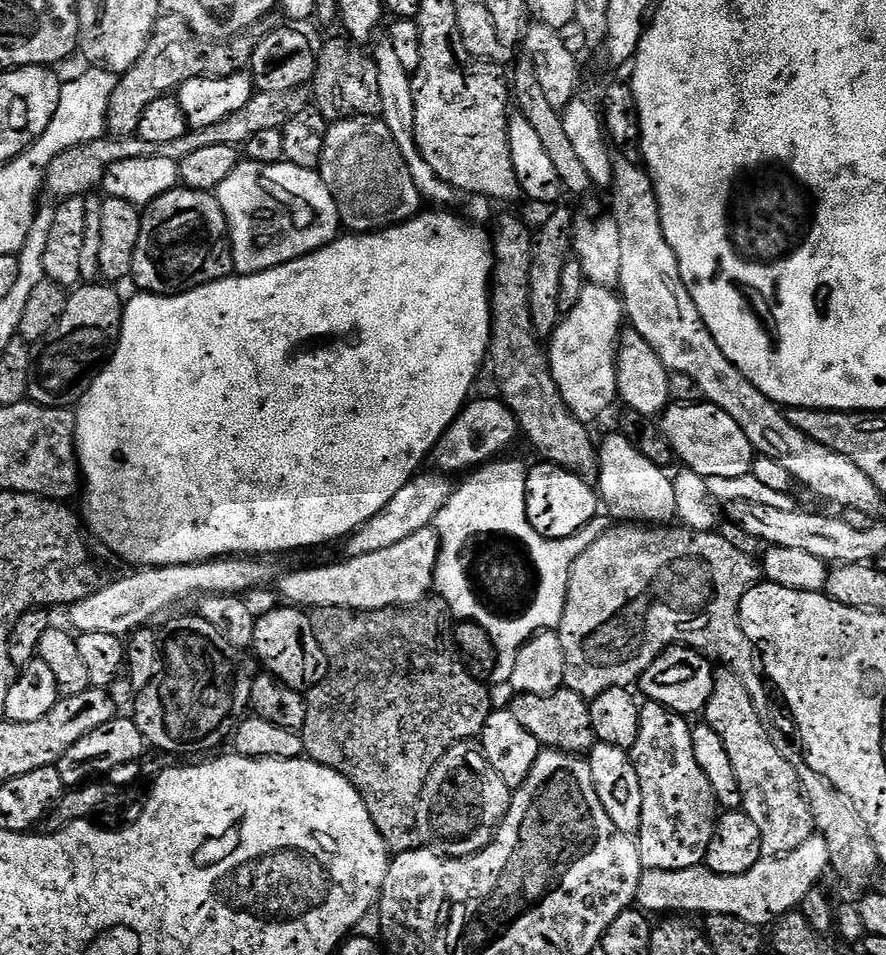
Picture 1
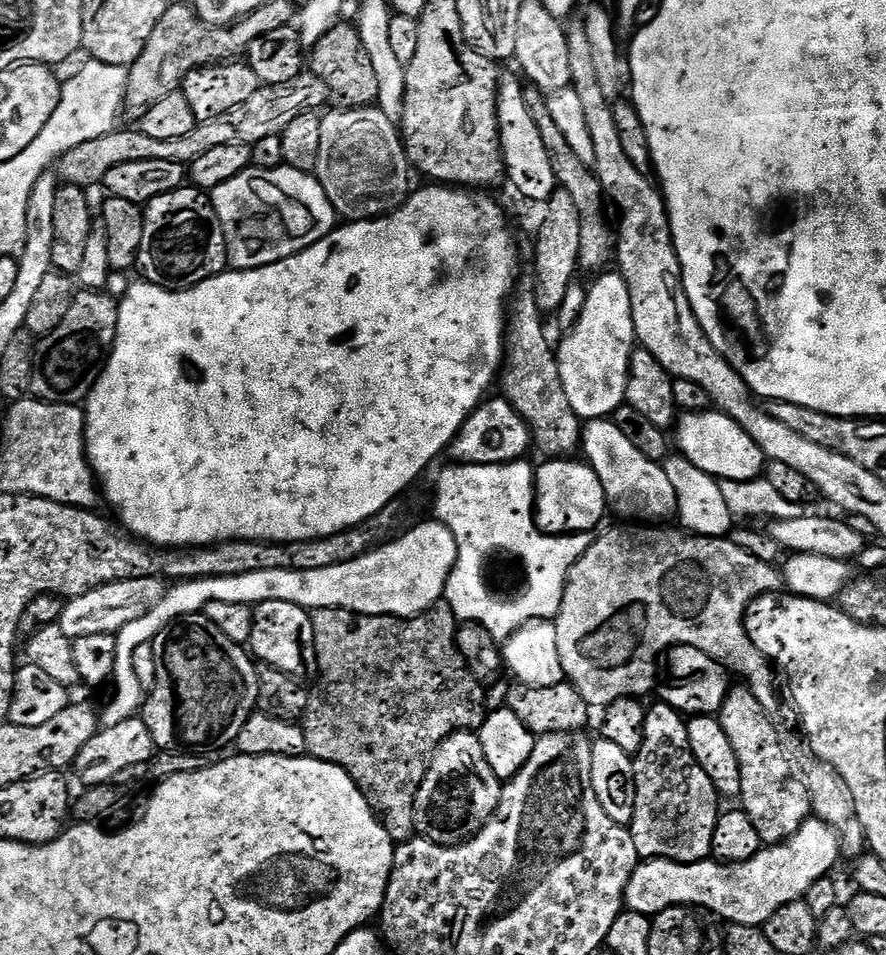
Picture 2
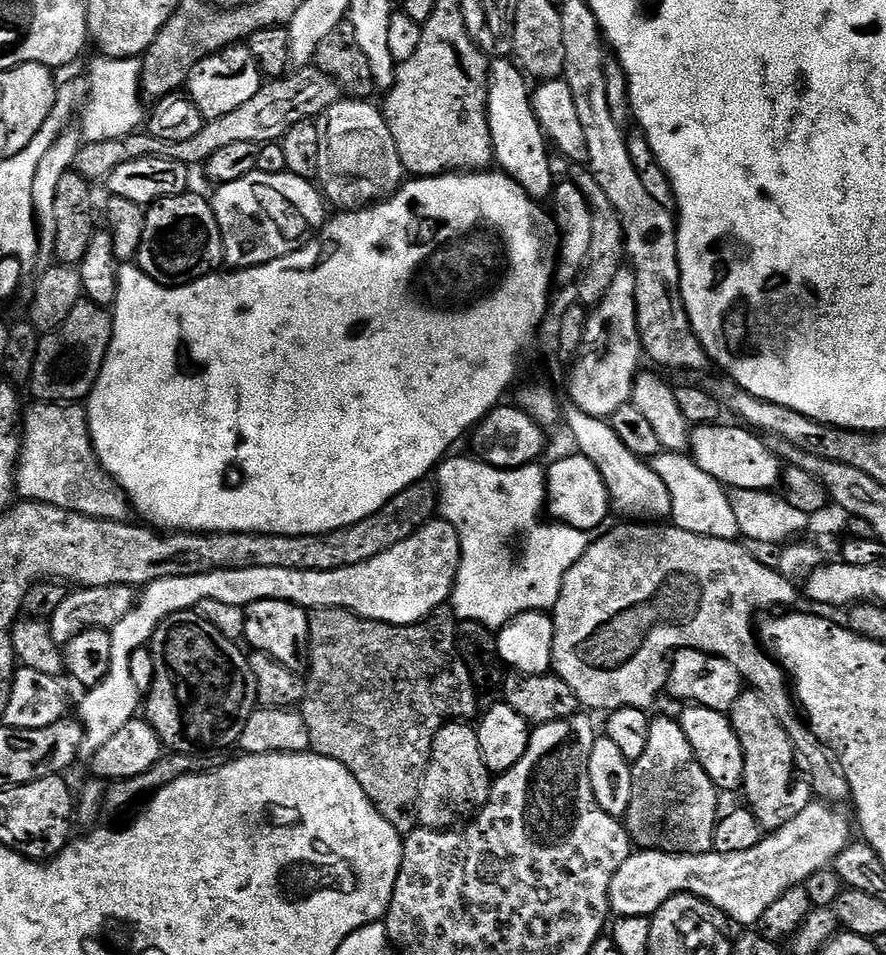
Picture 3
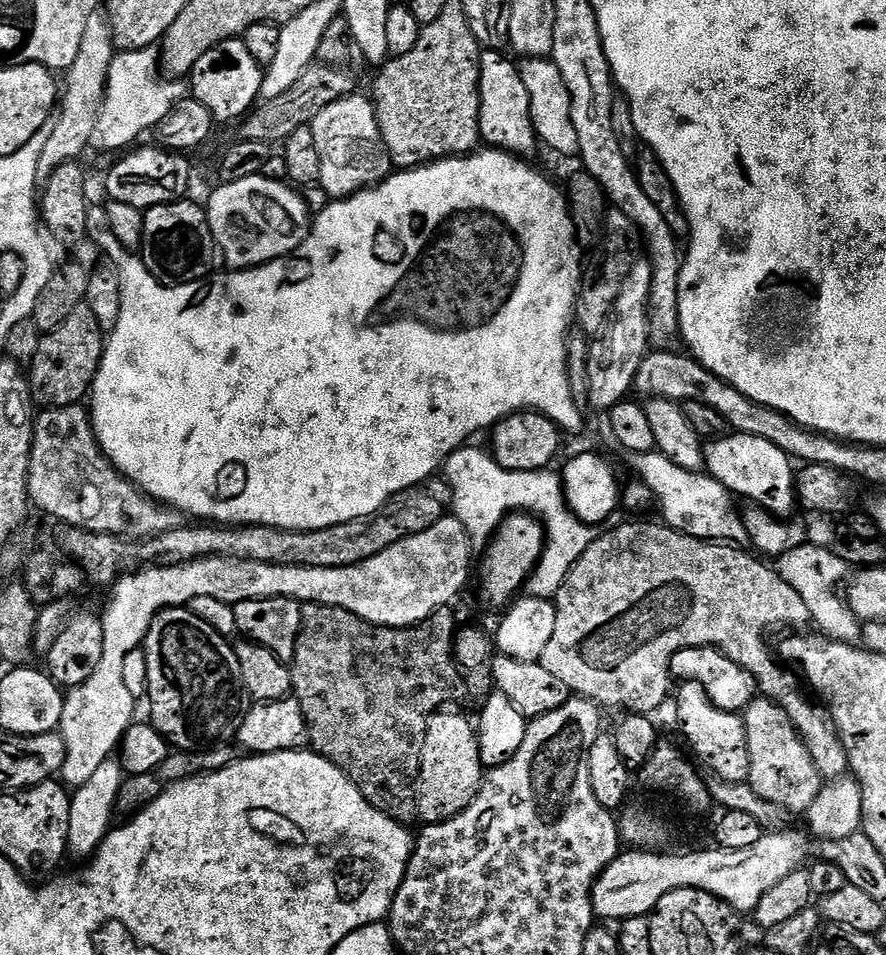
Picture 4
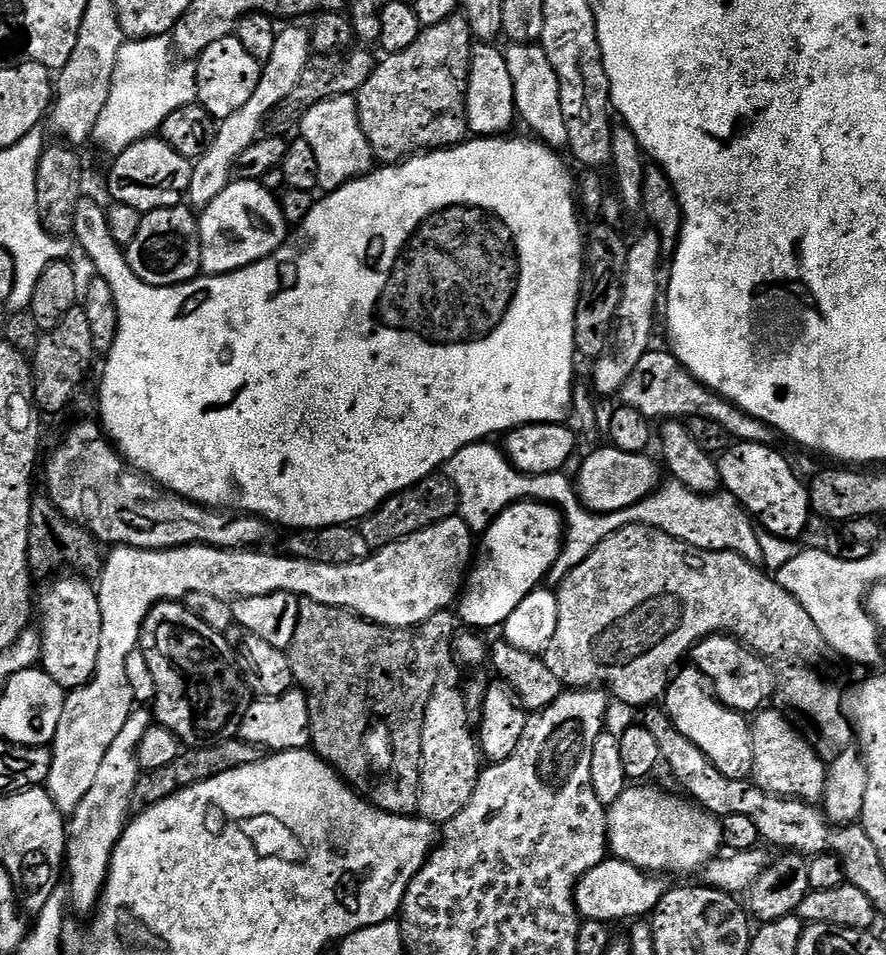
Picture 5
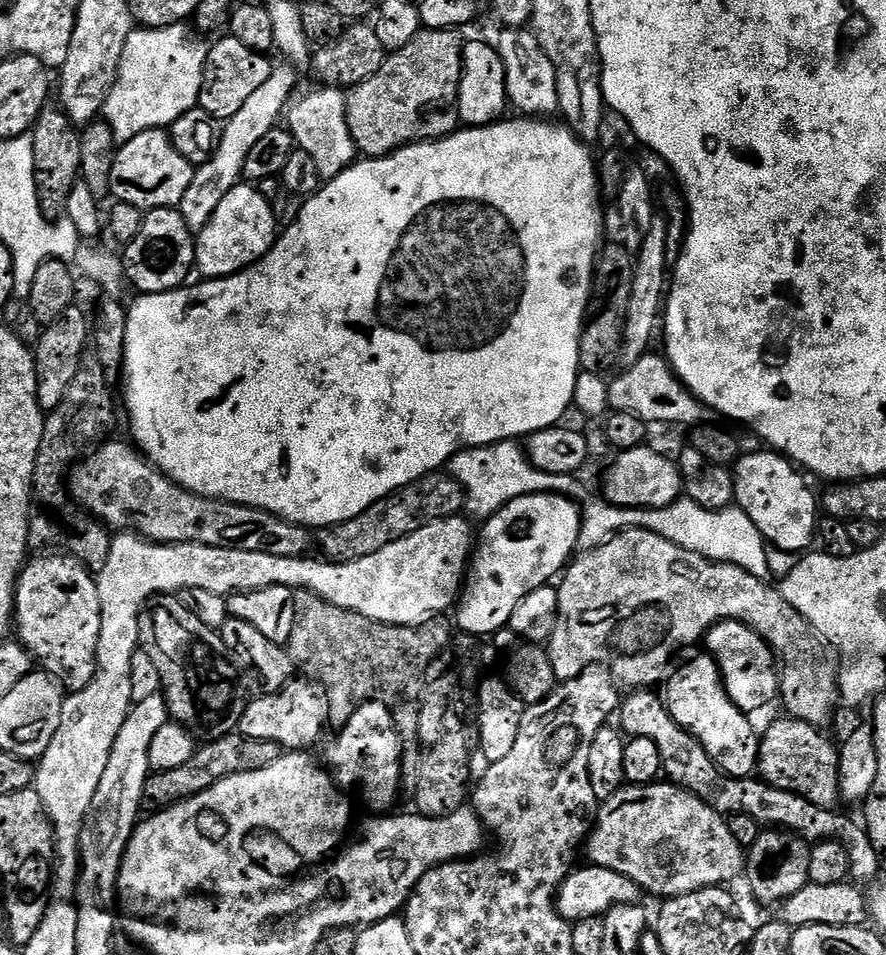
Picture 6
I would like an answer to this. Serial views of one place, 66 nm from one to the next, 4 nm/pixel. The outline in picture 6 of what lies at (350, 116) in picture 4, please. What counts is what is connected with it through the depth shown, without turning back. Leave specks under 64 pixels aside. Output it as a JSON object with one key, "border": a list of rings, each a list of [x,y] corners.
{"border":[[[327,86],[319,90],[321,92],[312,92],[309,96],[302,97],[300,101],[297,99],[287,109],[286,127],[296,139],[298,147],[306,150],[310,158],[314,158],[321,181],[327,182],[355,164],[358,153],[354,138],[350,134],[350,126],[346,124],[345,93],[341,89]]]}

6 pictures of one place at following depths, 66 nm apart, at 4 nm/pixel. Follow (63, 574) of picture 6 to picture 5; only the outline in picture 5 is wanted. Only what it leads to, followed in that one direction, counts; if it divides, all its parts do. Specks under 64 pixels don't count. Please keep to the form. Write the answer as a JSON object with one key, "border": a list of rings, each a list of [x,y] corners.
{"border":[[[65,575],[65,580],[52,584],[44,593],[38,596],[38,629],[41,634],[41,661],[43,671],[58,682],[58,686],[65,690],[83,688],[92,681],[98,666],[98,646],[102,642],[102,610],[97,589],[89,581],[75,575]]]}

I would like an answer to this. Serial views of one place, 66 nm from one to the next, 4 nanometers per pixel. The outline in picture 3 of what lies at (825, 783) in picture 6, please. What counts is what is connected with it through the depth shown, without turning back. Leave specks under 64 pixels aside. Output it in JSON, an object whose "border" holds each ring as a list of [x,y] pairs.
{"border":[[[741,691],[738,702],[734,702],[732,707],[730,719],[744,755],[742,795],[748,799],[745,800],[746,806],[760,823],[761,829],[771,834],[786,826],[786,822],[798,818],[798,814],[813,803],[812,785],[798,775],[796,754],[792,751],[788,735],[782,730],[782,722],[778,722],[774,710],[766,706],[757,692]]]}

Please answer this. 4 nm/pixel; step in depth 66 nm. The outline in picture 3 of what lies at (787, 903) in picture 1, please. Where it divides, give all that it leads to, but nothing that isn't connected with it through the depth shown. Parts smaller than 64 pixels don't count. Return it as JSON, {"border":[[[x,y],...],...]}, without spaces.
{"border":[[[813,802],[798,814],[786,826],[776,832],[765,835],[754,846],[754,850],[742,850],[742,854],[722,854],[718,851],[698,854],[697,856],[683,856],[673,852],[649,852],[647,850],[633,851],[632,857],[622,866],[608,887],[608,907],[617,917],[621,916],[646,916],[651,917],[670,898],[675,896],[697,896],[722,910],[728,915],[729,921],[736,920],[740,926],[759,925],[762,914],[770,910],[786,890],[798,888],[805,884],[818,870],[829,867],[835,861],[836,855],[848,847],[848,820],[840,812],[835,812],[833,805],[828,802]]]}

